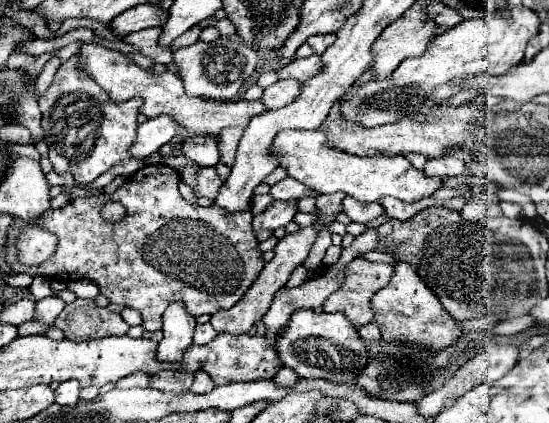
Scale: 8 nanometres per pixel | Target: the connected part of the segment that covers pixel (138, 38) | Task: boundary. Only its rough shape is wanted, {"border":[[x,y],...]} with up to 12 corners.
{"border":[[160,26],[132,32],[122,42],[142,56],[170,64],[172,52],[160,50]]}

